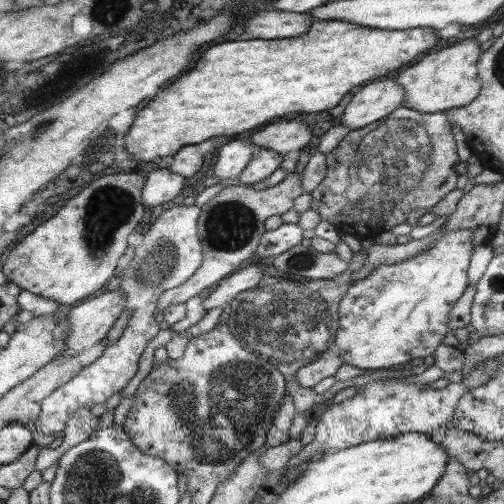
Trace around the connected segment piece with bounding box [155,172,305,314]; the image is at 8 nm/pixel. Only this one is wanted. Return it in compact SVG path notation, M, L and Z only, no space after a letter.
M302 173L288 175L280 184L260 190L239 184L222 189L207 204L201 207L198 218L197 234L200 236L205 259L201 268L185 283L174 289L166 290L158 299L156 314L170 304L184 304L197 297L204 289L220 283L236 272L236 268L248 260L261 245L260 235L264 234L264 225L271 217L282 216L294 207L294 200L304 193Z

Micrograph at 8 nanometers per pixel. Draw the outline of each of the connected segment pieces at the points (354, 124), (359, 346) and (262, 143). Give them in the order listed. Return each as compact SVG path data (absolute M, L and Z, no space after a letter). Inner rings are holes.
M396 79L368 83L346 105L341 125L350 128L350 131L364 128L388 117L402 107L405 100L406 94Z
M444 231L443 236L422 255L396 264L385 264L354 284L339 307L340 328L332 342L341 362L366 370L390 368L417 358L434 355L448 334L453 306L469 286L468 268L473 254L473 231Z
M291 119L270 123L270 126L263 127L263 130L249 137L257 148L268 148L285 155L304 148L312 134L304 120Z

